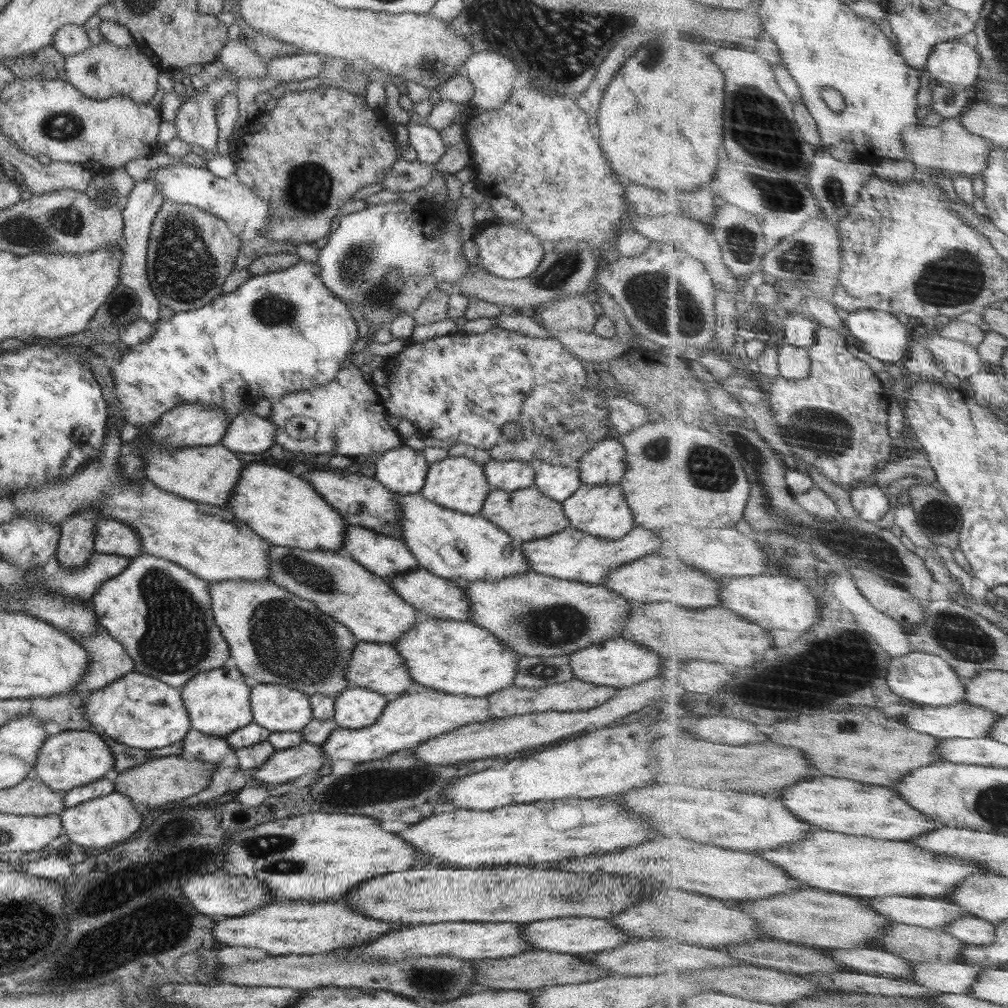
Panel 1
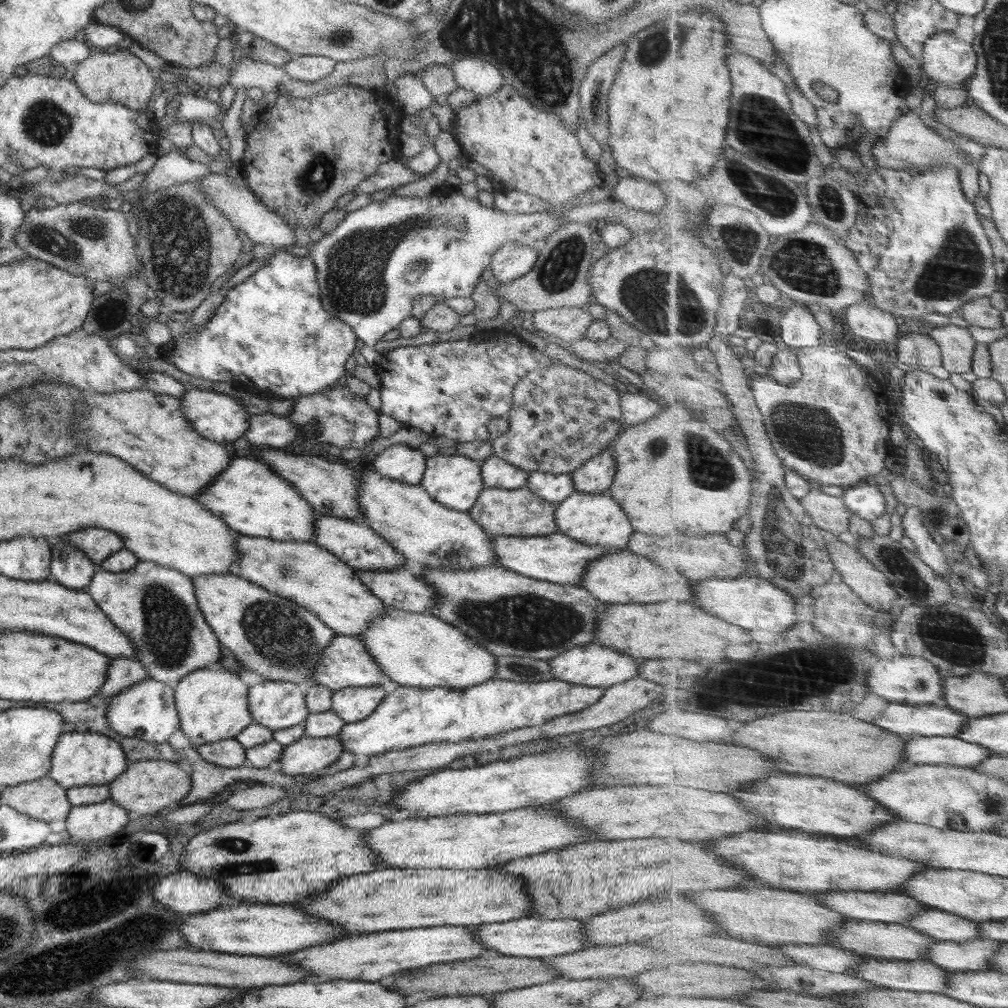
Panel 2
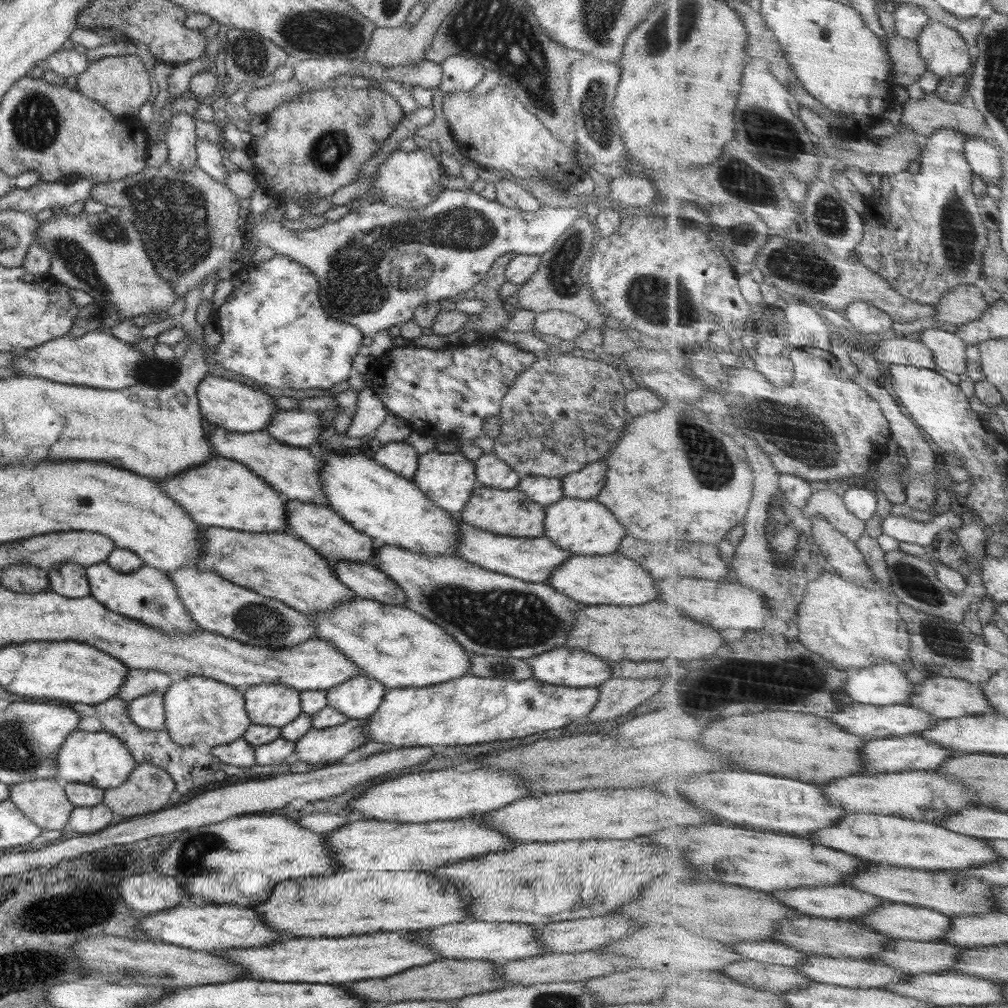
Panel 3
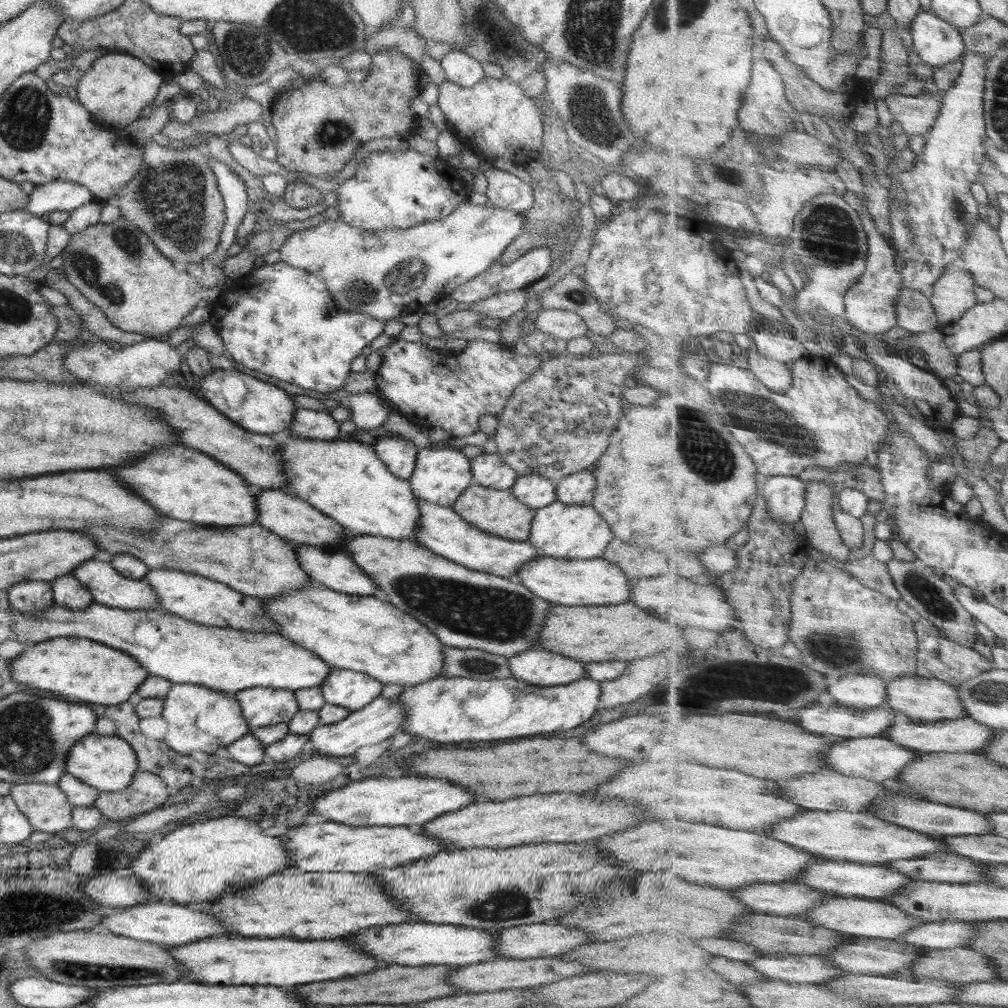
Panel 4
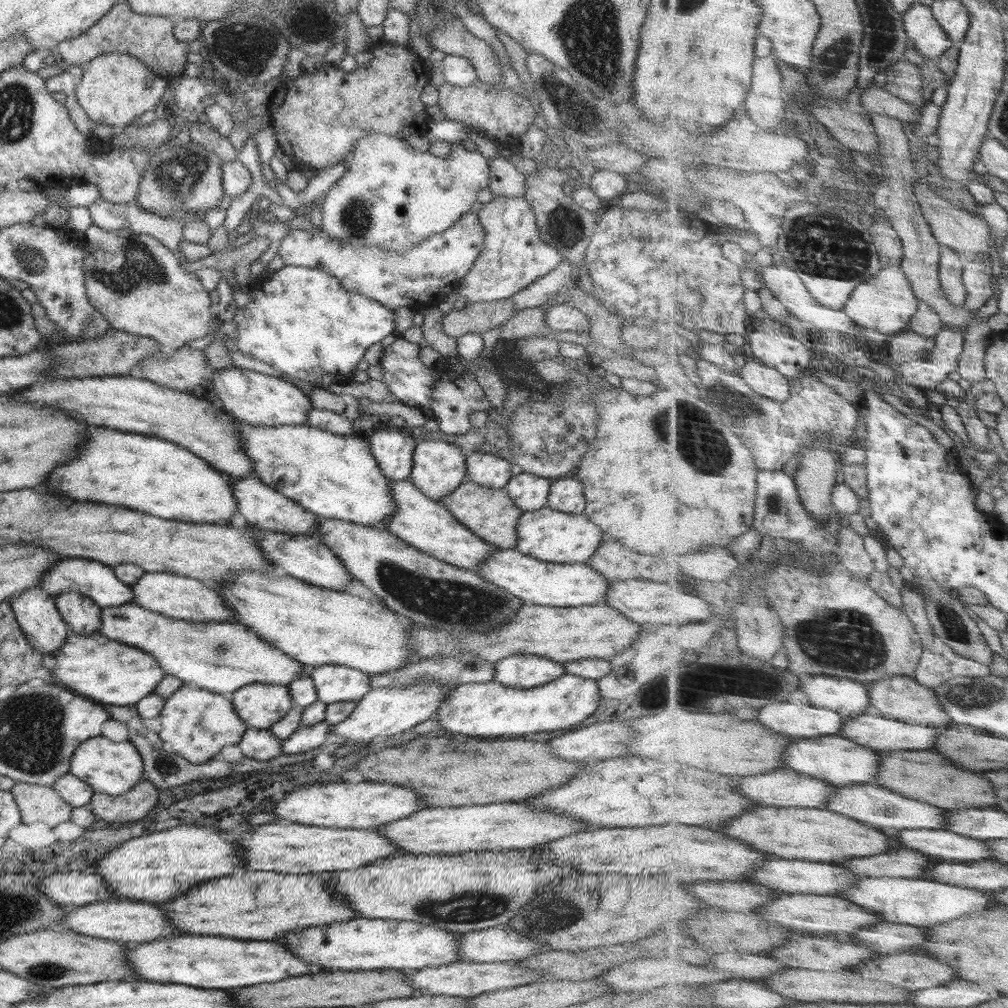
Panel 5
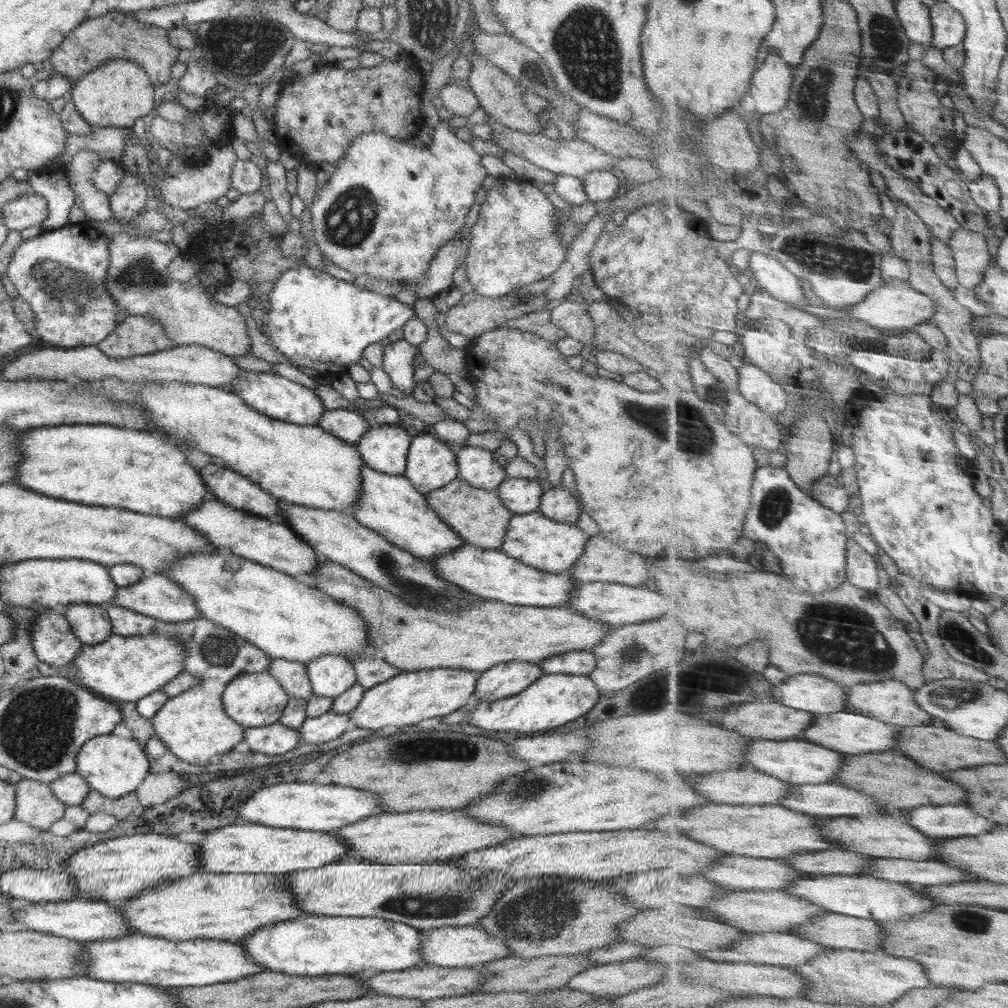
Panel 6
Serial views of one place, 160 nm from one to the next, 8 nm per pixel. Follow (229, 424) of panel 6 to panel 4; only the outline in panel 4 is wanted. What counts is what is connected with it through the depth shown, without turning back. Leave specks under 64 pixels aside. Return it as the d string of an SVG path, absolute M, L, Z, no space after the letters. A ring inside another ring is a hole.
M289 431L280 436L280 443L279 453L283 458L285 472L283 491L286 494L305 500L342 525L348 533L415 541L415 532L420 521L418 497L414 496L408 479L402 480L394 476L376 456L372 446L356 440L344 441L338 438L331 441L298 438L290 435Z

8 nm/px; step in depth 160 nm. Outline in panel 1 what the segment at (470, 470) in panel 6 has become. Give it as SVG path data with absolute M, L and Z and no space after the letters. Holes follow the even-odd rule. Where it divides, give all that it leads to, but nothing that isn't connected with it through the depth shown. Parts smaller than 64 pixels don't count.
M490 459L483 464L490 488L518 491L535 484L536 464L518 460L497 461Z

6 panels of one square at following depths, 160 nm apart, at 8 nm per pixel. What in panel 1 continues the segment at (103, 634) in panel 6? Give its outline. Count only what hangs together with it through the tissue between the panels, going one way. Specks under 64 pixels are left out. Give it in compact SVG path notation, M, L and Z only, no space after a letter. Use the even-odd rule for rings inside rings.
M89 506L59 525L61 535L56 556L61 568L73 570L87 564L95 552L94 523L101 517L99 510Z

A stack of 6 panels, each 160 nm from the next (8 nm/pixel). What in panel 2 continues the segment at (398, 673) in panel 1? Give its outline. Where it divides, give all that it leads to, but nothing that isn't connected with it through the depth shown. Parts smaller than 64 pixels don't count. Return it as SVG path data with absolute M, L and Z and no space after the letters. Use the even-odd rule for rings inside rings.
M336 635L330 644L319 654L317 665L313 670L311 678L316 685L328 687L337 691L346 687L369 687L380 685L383 674L379 664L369 654L365 644L355 636Z

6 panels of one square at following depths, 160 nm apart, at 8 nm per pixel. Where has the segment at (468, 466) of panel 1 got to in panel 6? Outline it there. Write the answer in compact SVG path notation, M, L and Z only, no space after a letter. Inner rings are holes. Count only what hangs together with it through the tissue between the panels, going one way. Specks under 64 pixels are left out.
M431 435L411 439L403 474L423 495L446 486L459 476L455 448Z

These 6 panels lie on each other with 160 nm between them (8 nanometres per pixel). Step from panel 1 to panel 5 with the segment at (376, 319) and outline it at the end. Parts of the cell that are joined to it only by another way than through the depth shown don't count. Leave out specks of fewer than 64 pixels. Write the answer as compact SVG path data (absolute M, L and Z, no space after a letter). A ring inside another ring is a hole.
M468 211L456 224L446 231L420 241L405 253L388 253L376 247L348 247L338 238L330 237L322 229L290 229L288 236L278 246L278 256L285 265L314 268L330 274L342 283L347 291L356 291L364 298L372 298L386 306L390 312L408 306L419 311L440 307L464 276L474 266L476 258L486 244L477 213Z

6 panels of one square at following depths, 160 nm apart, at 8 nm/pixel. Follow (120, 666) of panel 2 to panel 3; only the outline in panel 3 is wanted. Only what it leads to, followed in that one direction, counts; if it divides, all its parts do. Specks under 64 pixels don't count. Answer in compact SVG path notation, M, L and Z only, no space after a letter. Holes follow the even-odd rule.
M130 668L128 678L117 696L125 703L129 703L145 694L164 694L170 685L170 675L155 670Z

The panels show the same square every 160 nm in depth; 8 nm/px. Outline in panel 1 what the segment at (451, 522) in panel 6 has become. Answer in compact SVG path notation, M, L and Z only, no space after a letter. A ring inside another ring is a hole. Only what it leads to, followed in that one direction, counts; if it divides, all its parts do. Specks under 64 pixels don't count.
M535 486L510 492L490 490L479 516L499 526L508 536L521 542L547 537L569 527L561 503L542 494Z

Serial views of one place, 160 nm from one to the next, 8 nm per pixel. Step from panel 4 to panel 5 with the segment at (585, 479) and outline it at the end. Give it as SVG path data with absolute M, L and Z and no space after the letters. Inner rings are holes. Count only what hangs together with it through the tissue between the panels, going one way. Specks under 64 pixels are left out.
M573 475L552 480L547 506L570 515L584 514L586 499L582 483Z

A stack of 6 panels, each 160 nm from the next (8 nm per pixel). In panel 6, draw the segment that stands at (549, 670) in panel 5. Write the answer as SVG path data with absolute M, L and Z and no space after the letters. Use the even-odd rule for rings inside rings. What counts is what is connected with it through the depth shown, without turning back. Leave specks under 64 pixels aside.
M502 662L478 675L472 699L498 700L514 696L544 675L538 663Z

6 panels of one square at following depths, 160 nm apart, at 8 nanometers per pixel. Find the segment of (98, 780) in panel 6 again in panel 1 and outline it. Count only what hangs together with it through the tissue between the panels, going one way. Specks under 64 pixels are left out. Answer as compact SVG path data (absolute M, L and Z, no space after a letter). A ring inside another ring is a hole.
M65 731L59 735L48 735L37 758L34 778L44 786L59 793L85 786L108 776L113 776L114 755L101 736L91 731Z

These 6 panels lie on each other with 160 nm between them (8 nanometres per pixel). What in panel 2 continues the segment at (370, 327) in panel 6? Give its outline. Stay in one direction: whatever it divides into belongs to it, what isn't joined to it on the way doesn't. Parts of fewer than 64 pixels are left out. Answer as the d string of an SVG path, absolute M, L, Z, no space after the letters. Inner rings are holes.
M276 250L272 258L268 260L268 263L264 264L262 268L258 268L246 282L239 283L228 290L226 300L218 306L218 309L209 318L209 321L202 330L193 332L193 326L191 326L191 321L189 321L189 324L185 325L184 335L180 336L177 340L172 339L167 344L159 345L158 348L161 350L162 359L167 360L170 364L174 364L176 368L184 372L184 374L191 376L191 378L227 383L245 390L250 389L253 390L253 394L263 396L264 398L267 396L280 396L288 399L290 397L311 395L342 382L346 374L344 365L352 352L354 352L356 342L358 342L356 333L342 320L336 320L336 317L330 316L330 313L326 312L321 306L317 271L310 256L306 255L304 258L300 258L296 255L288 254L285 250Z

